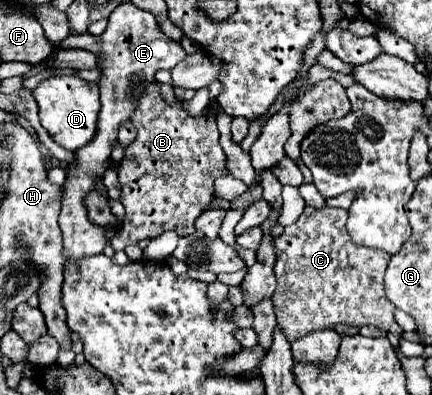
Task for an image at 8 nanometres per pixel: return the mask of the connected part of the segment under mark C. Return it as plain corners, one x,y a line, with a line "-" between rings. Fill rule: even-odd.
305,207
297,223
285,227
283,235
275,239
277,291
271,299
275,305
277,325
283,327
289,341
315,329
331,329
337,323
379,327
397,337
403,333
393,319
395,307
383,291
383,275
391,255
387,251
353,243
345,223
345,209

